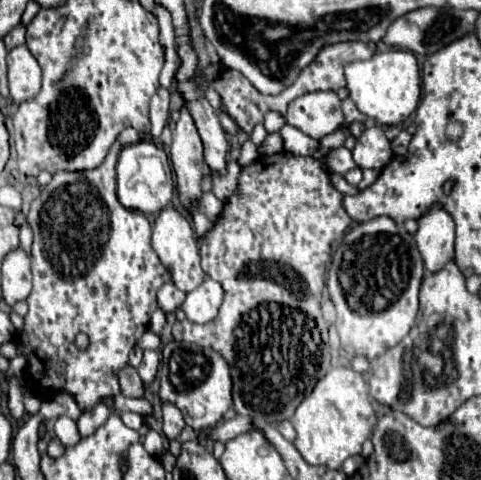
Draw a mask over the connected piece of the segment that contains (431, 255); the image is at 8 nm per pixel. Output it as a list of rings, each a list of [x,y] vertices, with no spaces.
[[[431,206],[429,212],[419,218],[419,230],[415,234],[417,248],[421,252],[425,270],[435,274],[453,260],[455,242],[455,222],[441,210],[441,206]]]

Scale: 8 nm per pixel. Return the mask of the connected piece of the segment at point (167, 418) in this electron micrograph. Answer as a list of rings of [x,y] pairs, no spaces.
[[[165,404],[163,406],[163,434],[169,440],[175,440],[179,438],[183,428],[185,428],[185,422],[183,422],[181,412],[173,404]]]

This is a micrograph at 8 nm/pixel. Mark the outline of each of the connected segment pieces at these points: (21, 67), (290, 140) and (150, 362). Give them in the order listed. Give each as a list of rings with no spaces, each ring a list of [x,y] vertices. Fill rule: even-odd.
[[[15,46],[7,54],[9,66],[9,90],[15,104],[27,102],[41,90],[41,68],[31,56],[27,46]]]
[[[283,126],[279,130],[283,142],[285,142],[285,150],[291,152],[291,154],[297,154],[297,156],[309,156],[315,152],[317,148],[317,140],[313,140],[311,136],[303,134],[301,130],[293,128],[293,126]]]
[[[145,350],[143,352],[143,360],[141,360],[141,366],[137,368],[139,370],[139,376],[145,384],[151,384],[155,374],[157,374],[157,366],[159,366],[159,354],[155,350]]]

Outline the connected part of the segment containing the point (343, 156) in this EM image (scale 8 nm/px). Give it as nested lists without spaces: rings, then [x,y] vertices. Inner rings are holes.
[[[343,146],[337,148],[337,150],[331,150],[331,154],[327,156],[327,164],[329,164],[329,168],[331,168],[333,172],[337,172],[337,174],[345,174],[345,172],[357,168],[357,164],[353,162],[351,152],[349,152],[347,148],[343,148]]]

